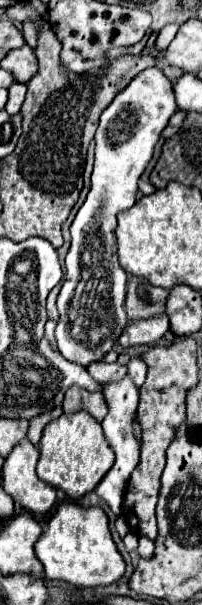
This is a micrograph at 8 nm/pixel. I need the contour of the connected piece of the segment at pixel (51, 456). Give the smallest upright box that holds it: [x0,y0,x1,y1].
[38,412,114,500]

